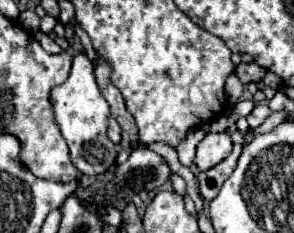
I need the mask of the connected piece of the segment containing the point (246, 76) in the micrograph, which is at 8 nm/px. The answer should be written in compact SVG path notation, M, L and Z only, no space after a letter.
M255 61L252 63L241 63L236 69L235 73L243 84L249 84L251 82L258 82L262 80L267 71L257 65Z

